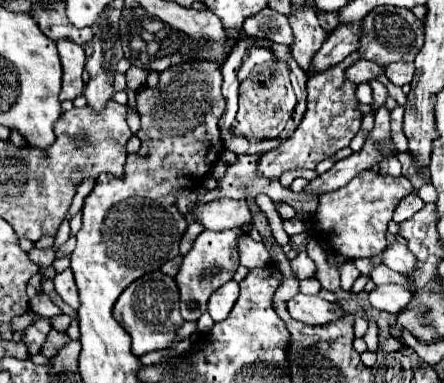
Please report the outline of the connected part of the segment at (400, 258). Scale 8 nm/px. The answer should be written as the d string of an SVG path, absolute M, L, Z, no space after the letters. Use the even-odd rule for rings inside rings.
M394 242L392 246L388 246L388 248L382 252L382 264L386 264L386 266L388 266L390 270L394 270L394 272L406 274L408 270L414 268L416 258L414 258L414 254L408 250L406 244Z

